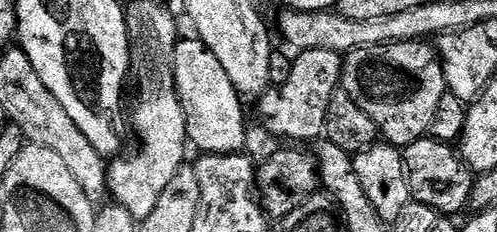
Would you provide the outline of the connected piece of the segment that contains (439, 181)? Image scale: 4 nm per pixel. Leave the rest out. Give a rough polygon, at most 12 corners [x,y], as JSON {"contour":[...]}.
{"contour":[[453,145],[404,146],[409,196],[439,215],[469,205],[475,174]]}

